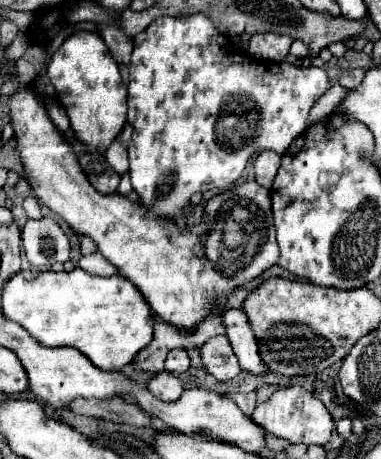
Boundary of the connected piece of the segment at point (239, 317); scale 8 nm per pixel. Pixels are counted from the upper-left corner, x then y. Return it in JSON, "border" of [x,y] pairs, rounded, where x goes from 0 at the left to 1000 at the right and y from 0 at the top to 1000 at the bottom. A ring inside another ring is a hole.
{"border":[[[577,673],[577,695],[593,717],[593,734],[609,747],[609,765],[630,786],[630,800],[656,813],[698,813],[698,795],[682,786],[672,734],[651,712],[651,695],[630,673]]]}

